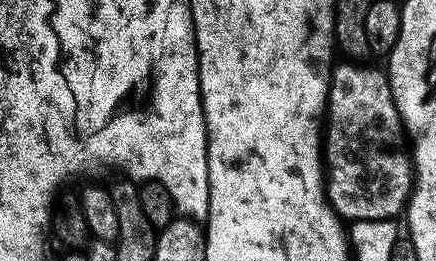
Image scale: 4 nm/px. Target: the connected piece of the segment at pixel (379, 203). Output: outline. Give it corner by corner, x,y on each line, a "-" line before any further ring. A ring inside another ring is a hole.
342,63
333,70
330,77
330,96
328,98
328,116
324,121
324,165
328,170
328,200
334,206
334,212
347,222
356,221
386,221
399,216
406,208
406,202
412,188
412,161
408,156
408,138
404,132
402,116
394,105
394,96
390,90
390,79
385,72
366,68
360,63

